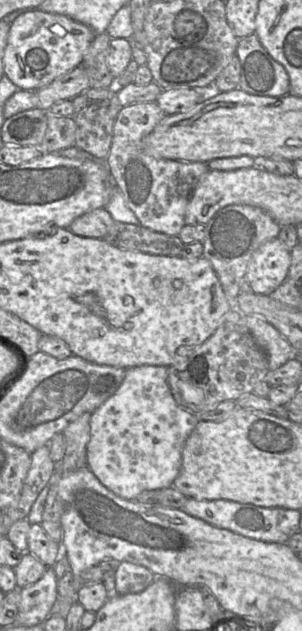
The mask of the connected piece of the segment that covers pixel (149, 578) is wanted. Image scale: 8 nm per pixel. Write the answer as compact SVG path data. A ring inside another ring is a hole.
M122 561L116 569L114 593L140 593L154 580L155 575L145 566Z

